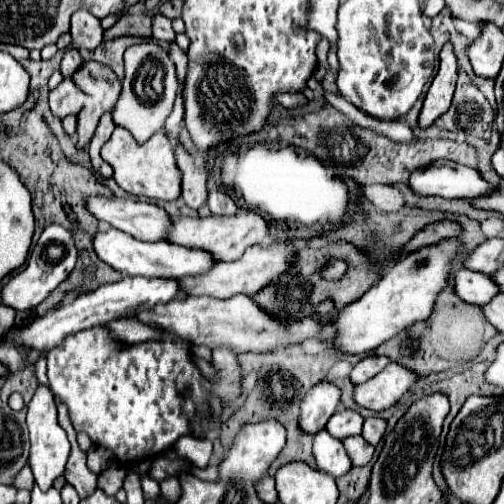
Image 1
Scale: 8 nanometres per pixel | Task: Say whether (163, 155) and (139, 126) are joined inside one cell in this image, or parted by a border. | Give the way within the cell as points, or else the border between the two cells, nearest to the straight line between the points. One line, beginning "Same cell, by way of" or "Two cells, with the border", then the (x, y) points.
Two cells, with the border (115, 127), (129, 130), (138, 144), (145, 144), (156, 132), (164, 131)

